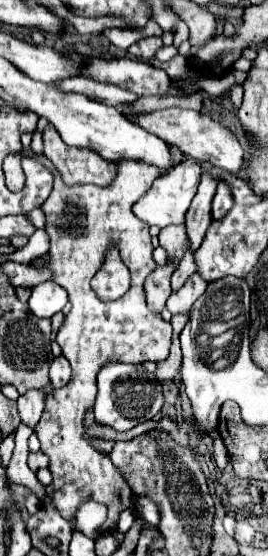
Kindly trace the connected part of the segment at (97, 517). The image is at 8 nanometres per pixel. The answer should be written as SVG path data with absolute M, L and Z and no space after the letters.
M93 500L82 503L80 511L78 511L78 517L76 517L78 529L90 539L98 539L102 535L100 527L106 521L106 513L108 513L108 509L102 503L96 503Z

